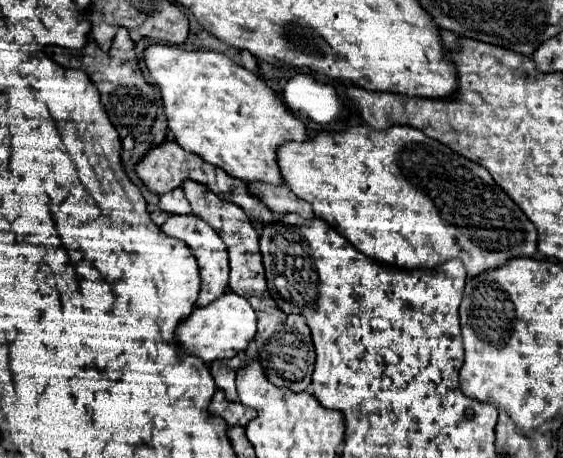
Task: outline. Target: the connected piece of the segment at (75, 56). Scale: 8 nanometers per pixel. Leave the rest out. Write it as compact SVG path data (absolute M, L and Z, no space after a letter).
M119 28L115 36L119 36L119 38L115 38L117 42L115 42L115 46L111 46L109 52L103 52L95 42L89 42L81 50L45 46L43 52L49 58L53 58L55 62L69 62L71 68L83 68L89 76L99 72L99 78L91 78L91 80L99 90L103 90L101 104L103 104L105 112L109 114L109 120L113 122L113 126L117 128L121 138L125 138L127 134L139 136L141 132L147 132L151 128L157 106L161 104L161 96L159 96L159 90L149 86L145 82L145 78L141 76L141 72L137 70L137 54L133 52L133 42L129 38L129 30Z

